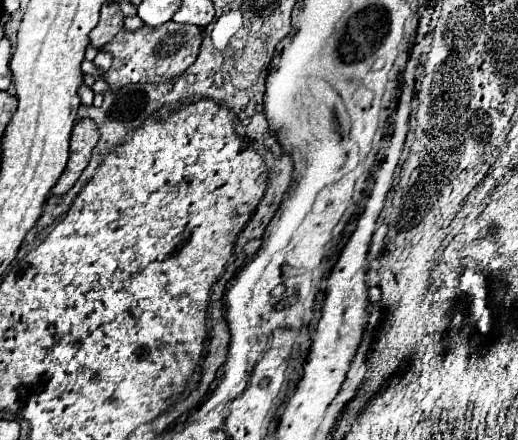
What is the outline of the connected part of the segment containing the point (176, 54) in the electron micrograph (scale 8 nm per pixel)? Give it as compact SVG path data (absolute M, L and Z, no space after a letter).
M168 21L160 27L144 25L132 33L124 29L104 47L104 51L112 53L112 65L104 73L104 81L110 85L110 89L122 89L130 83L170 83L196 61L200 43L202 31L196 25Z

